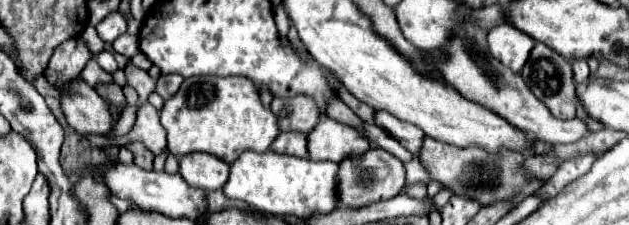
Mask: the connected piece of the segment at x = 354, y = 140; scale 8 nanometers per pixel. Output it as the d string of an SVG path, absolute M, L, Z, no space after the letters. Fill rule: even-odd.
M321 119L317 127L309 133L309 157L317 161L343 161L347 157L363 155L371 145L369 141L351 125L339 123L335 119Z

